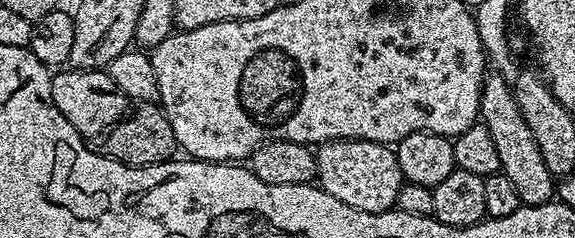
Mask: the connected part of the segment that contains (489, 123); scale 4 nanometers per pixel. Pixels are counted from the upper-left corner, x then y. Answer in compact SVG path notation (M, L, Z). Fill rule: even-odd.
M491 75L484 80L479 115L481 124L489 131L489 135L493 135L499 168L505 175L509 175L520 202L523 205L543 205L552 200L557 193L556 178L551 176L549 167L545 167L545 159L541 159L541 151L537 151L533 131L529 131L525 119L521 119L521 107L517 107L514 88L504 77Z

